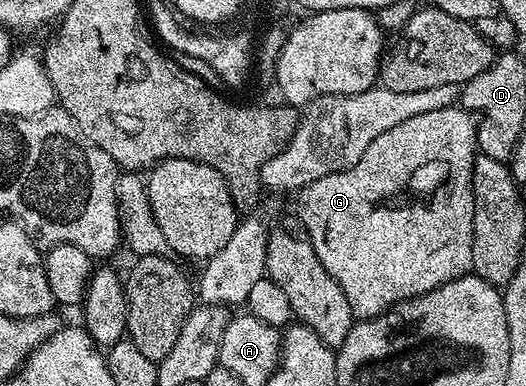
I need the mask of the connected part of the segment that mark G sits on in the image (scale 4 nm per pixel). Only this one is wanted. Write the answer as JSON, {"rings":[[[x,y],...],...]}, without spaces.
{"rings":[[[461,105],[448,109],[435,109],[433,113],[420,113],[401,125],[388,129],[388,133],[380,133],[368,149],[364,149],[364,157],[356,161],[347,171],[337,171],[328,177],[320,177],[320,181],[312,181],[312,185],[303,187],[298,199],[297,218],[302,220],[304,229],[310,238],[312,249],[316,249],[316,257],[320,257],[320,265],[328,269],[330,276],[337,281],[340,289],[344,289],[344,297],[348,297],[355,320],[371,319],[384,313],[389,307],[403,303],[406,299],[415,299],[448,281],[458,279],[473,268],[472,261],[472,221],[474,220],[474,194],[472,193],[472,171],[474,157],[478,151],[478,125],[475,116]]]}

